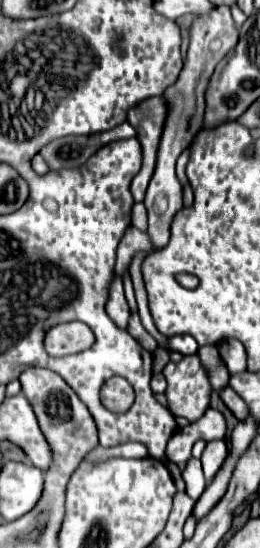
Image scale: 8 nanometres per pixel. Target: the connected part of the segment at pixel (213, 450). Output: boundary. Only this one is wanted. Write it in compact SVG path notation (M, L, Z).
M224 439L220 441L210 441L202 453L202 467L204 467L204 477L210 483L214 479L214 475L218 473L218 469L222 467L222 463L228 457L228 445Z

